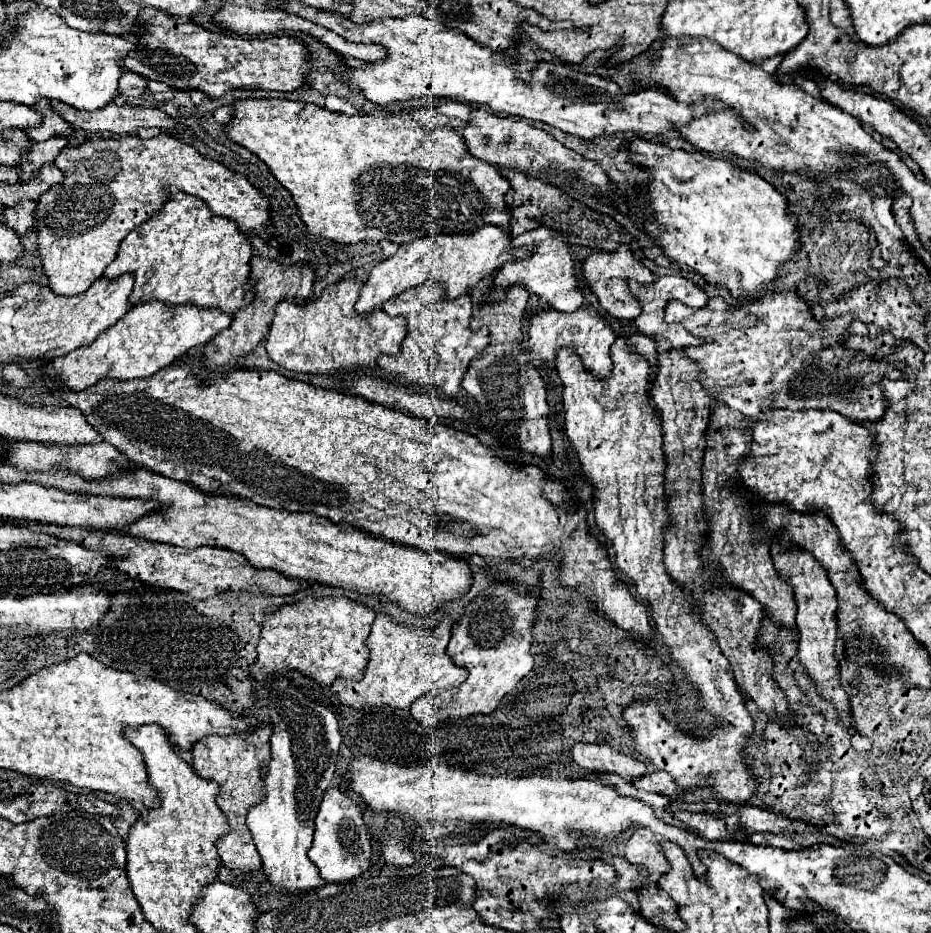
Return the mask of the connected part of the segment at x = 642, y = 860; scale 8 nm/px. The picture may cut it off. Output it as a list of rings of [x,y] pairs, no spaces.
[[[635,829],[625,843],[625,859],[633,865],[647,867],[649,873],[665,873],[669,869],[667,859],[657,847],[655,833],[651,829]]]

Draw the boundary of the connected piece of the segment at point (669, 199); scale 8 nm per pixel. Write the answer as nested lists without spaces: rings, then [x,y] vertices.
[[[631,139],[627,149],[629,161],[647,167],[653,177],[649,187],[643,189],[653,207],[653,213],[643,221],[643,227],[655,241],[659,241],[665,255],[675,263],[685,263],[693,271],[699,271],[699,275],[705,275],[711,285],[725,287],[737,301],[745,301],[749,297],[759,297],[777,277],[777,269],[783,263],[797,259],[801,241],[797,217],[789,213],[789,201],[785,201],[785,197],[757,173],[745,173],[727,159],[709,157],[701,151],[689,153],[643,139]]]

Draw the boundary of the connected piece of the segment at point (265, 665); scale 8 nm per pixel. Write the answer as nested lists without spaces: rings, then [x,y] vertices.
[[[305,597],[297,603],[265,613],[265,625],[257,645],[257,661],[251,675],[263,683],[269,673],[283,667],[297,669],[321,685],[331,685],[337,677],[361,679],[369,663],[367,637],[375,619],[375,609],[345,597]]]

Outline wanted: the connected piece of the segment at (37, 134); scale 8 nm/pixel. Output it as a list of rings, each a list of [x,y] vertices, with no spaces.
[[[39,101],[33,109],[43,113],[43,123],[35,129],[27,129],[27,135],[35,141],[47,141],[49,137],[73,137],[73,129],[69,123],[65,123],[57,111],[51,109],[49,101]]]

